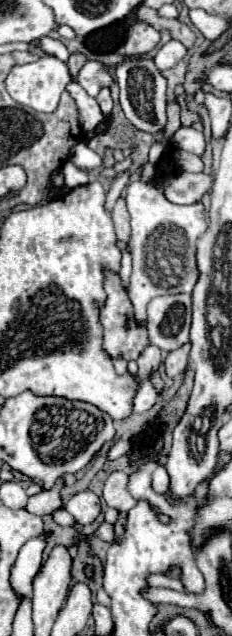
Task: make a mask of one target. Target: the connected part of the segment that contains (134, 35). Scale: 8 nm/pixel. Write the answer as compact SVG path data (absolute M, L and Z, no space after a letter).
M135 22L127 34L125 56L127 58L145 56L159 44L159 38L161 38L161 34L153 26L143 26L143 22Z

